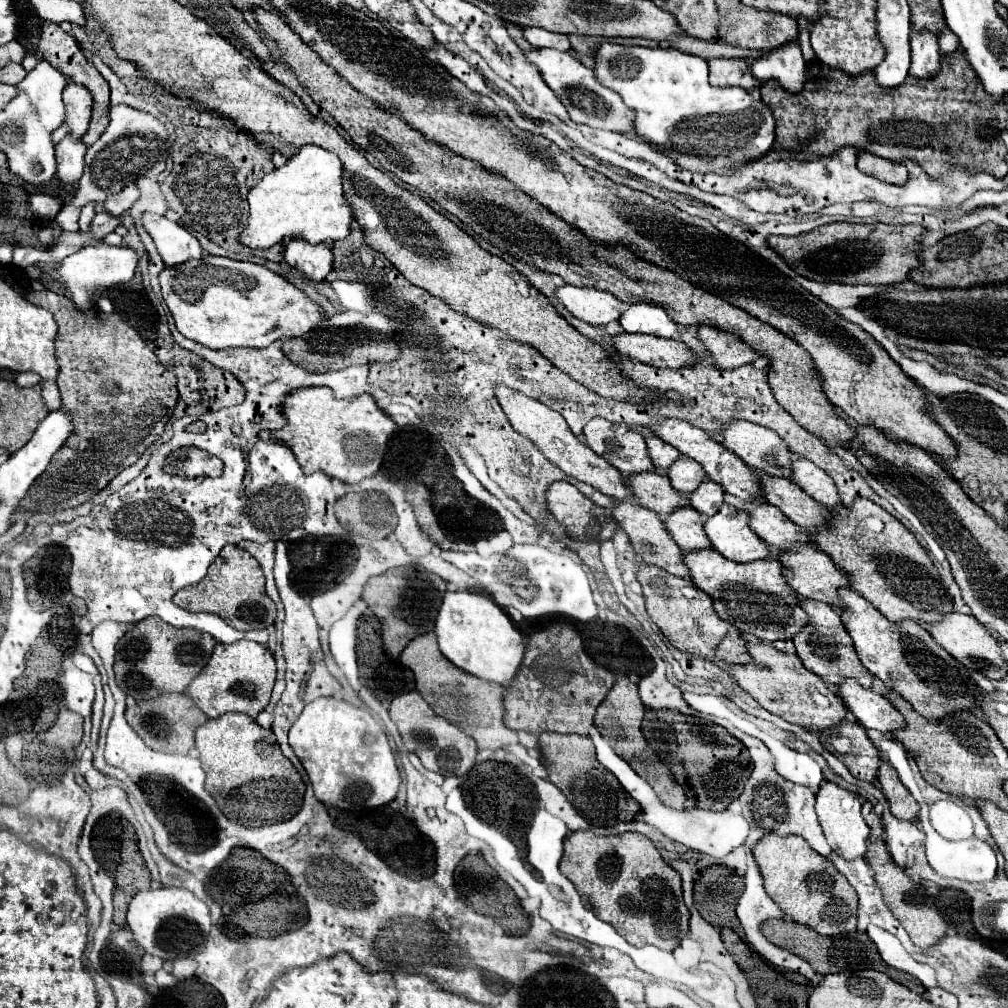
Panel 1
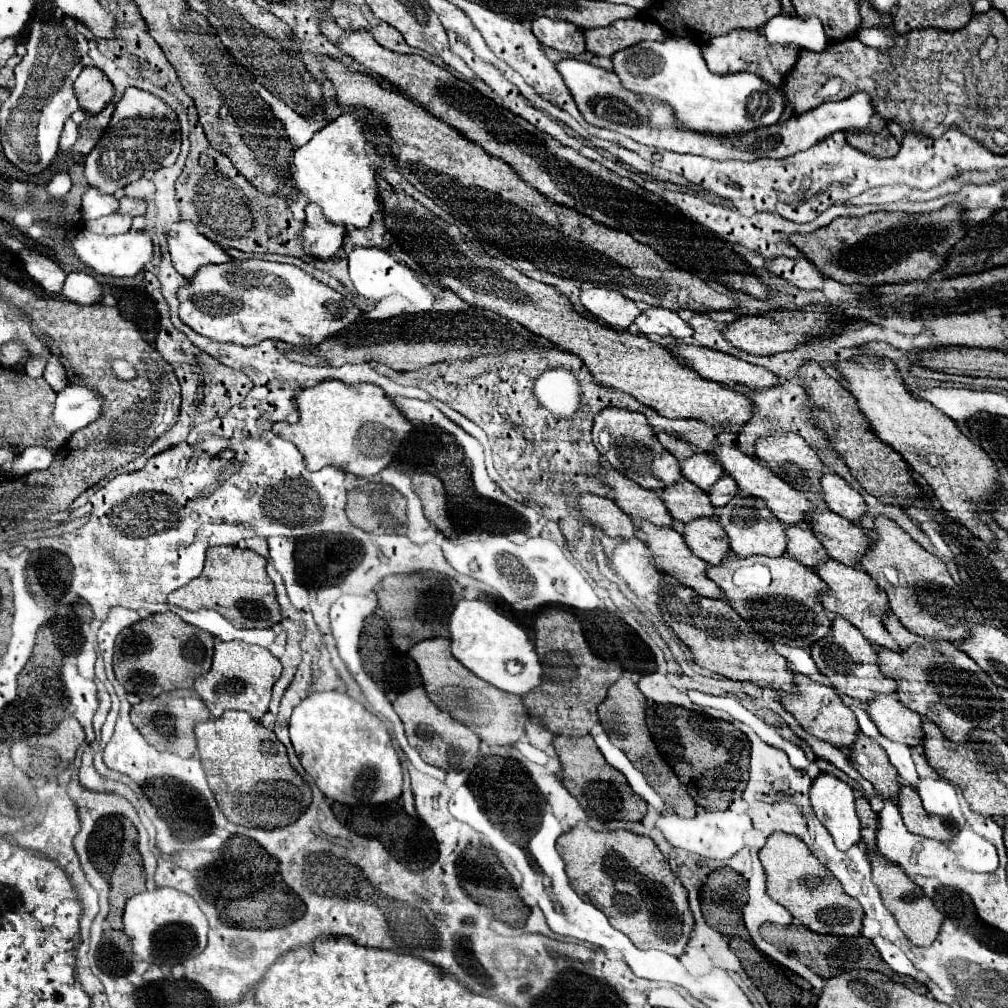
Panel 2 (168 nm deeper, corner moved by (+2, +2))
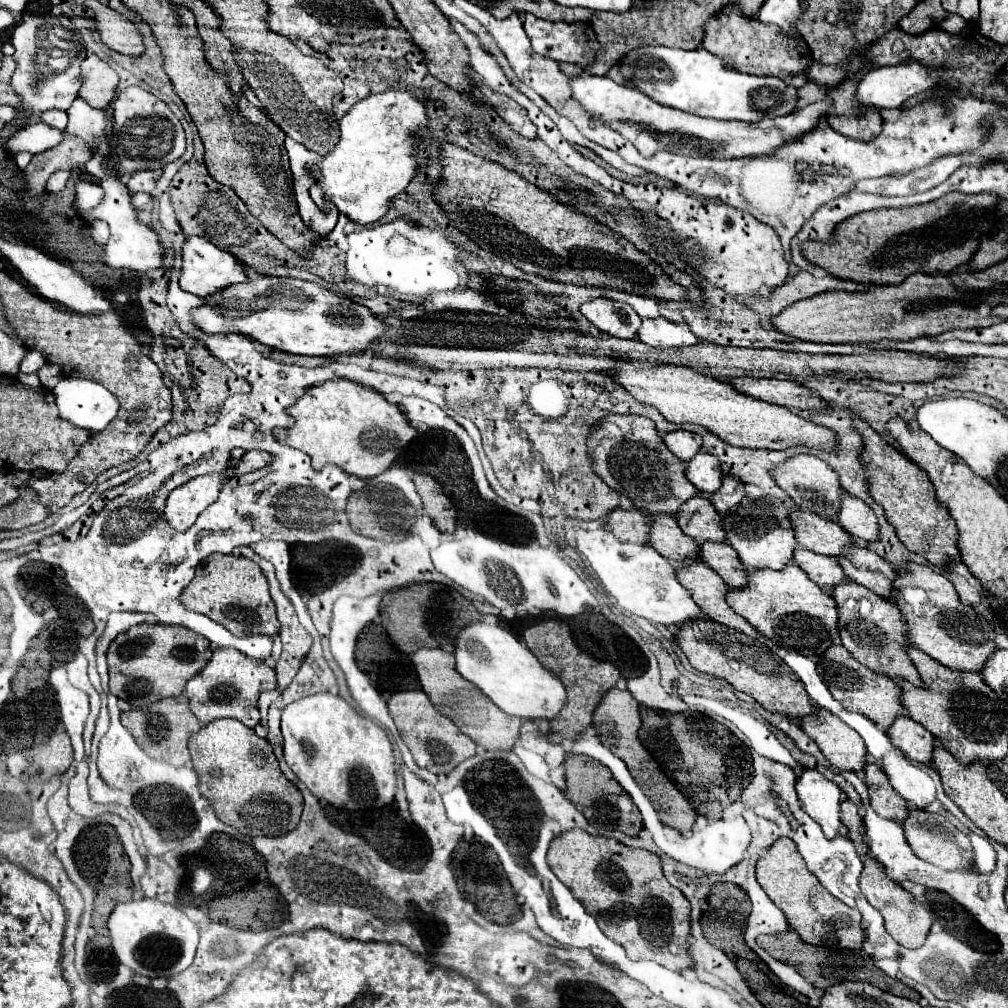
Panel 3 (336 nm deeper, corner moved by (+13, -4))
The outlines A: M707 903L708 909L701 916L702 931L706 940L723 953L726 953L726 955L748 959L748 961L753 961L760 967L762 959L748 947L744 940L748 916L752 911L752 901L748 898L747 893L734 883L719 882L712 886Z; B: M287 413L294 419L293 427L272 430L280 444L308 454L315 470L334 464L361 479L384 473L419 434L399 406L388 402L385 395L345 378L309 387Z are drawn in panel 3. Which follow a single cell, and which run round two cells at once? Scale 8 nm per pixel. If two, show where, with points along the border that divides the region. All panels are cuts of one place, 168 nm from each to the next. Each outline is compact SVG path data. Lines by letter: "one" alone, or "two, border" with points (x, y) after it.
A: one
B: one

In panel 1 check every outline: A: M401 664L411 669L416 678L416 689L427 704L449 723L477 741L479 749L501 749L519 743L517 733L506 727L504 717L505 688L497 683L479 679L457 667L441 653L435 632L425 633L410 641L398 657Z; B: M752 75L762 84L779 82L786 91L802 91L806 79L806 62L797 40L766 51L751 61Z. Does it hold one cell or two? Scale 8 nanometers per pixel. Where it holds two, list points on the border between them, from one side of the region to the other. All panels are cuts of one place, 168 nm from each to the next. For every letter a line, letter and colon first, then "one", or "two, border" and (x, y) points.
A: one
B: one

